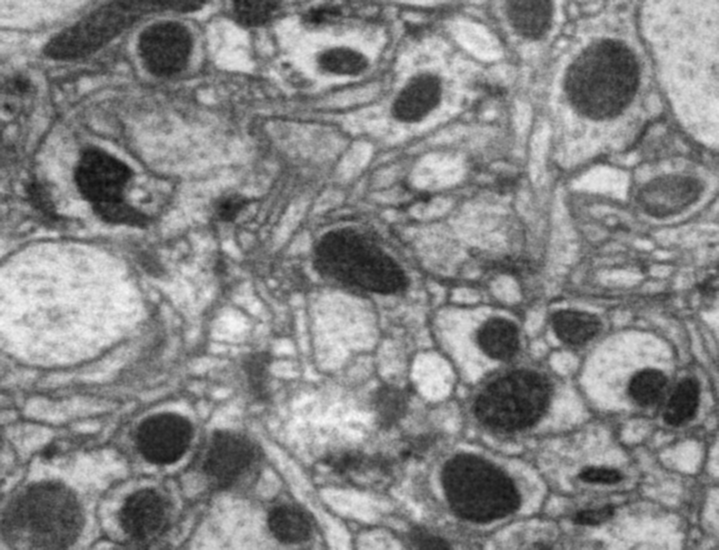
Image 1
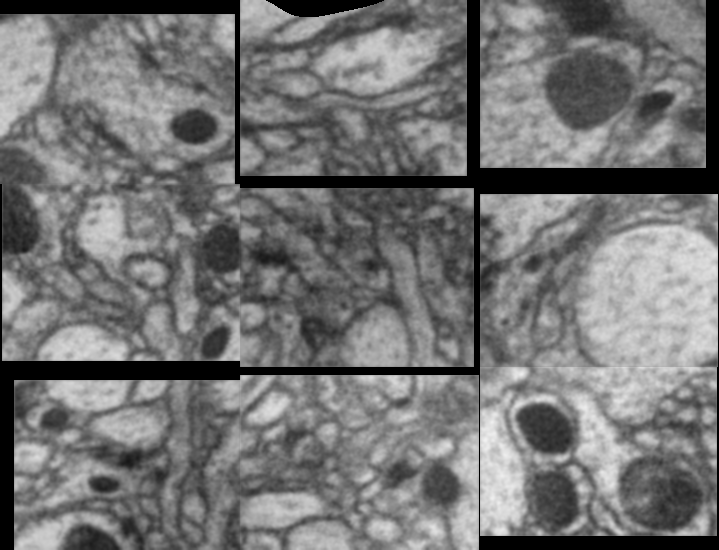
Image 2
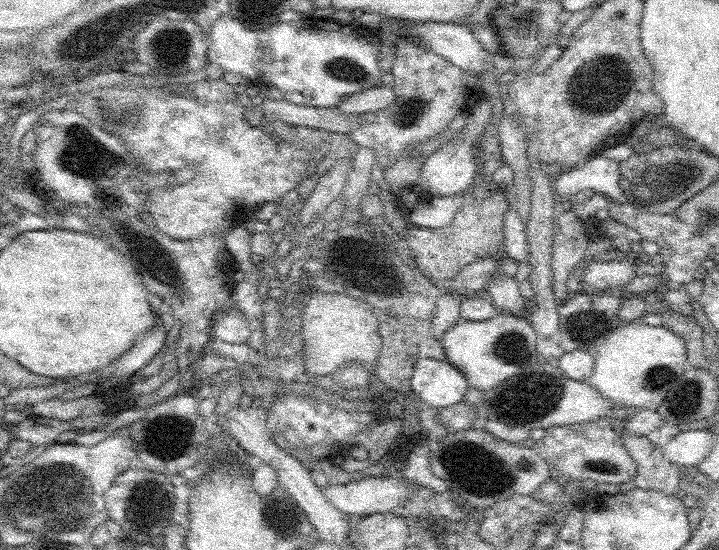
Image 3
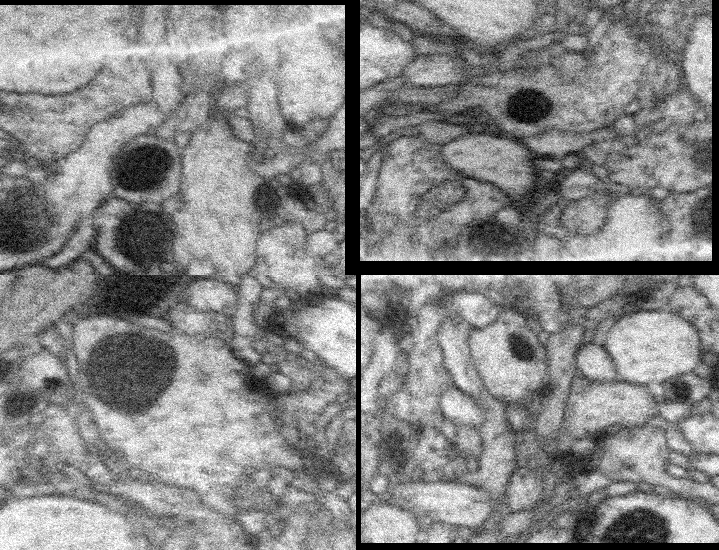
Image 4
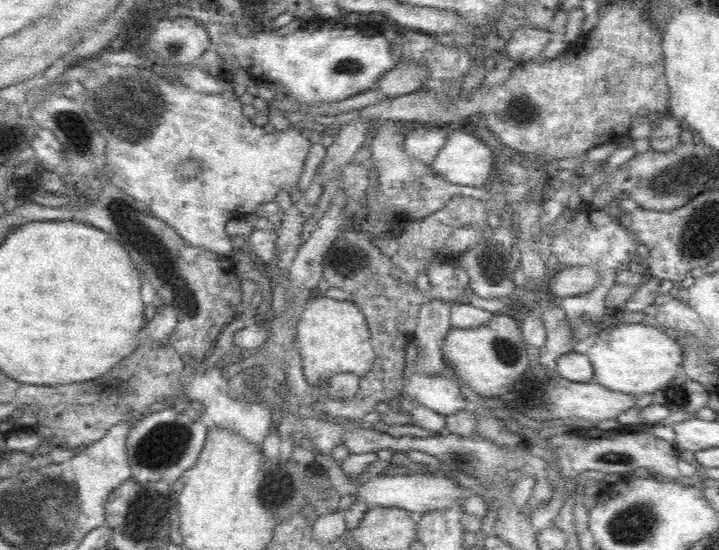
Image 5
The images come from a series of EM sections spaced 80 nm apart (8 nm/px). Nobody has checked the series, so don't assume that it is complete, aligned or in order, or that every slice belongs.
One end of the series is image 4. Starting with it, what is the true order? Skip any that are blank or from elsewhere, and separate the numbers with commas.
4, 2, 5, 3, 1

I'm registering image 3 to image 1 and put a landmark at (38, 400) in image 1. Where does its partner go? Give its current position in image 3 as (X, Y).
(51, 402)

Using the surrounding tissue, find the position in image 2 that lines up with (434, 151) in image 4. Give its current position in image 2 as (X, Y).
(265, 156)

